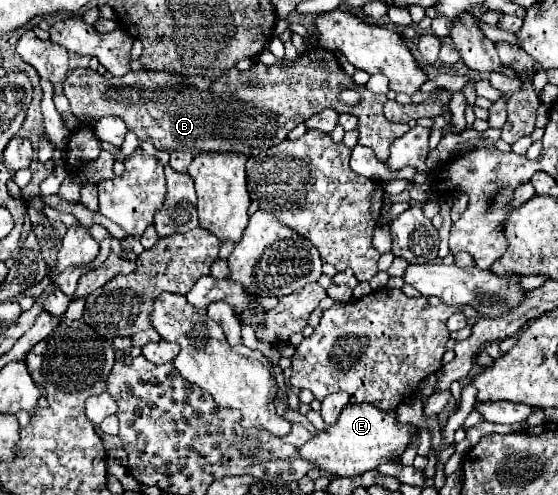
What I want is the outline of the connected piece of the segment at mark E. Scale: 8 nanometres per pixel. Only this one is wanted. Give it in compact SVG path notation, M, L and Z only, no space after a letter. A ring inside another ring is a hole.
M348 404L340 418L326 430L316 432L304 446L298 448L300 456L334 476L360 476L366 470L374 470L382 462L398 458L412 442L414 430L410 426L396 424L396 414L382 412L370 404ZM356 472L356 474L354 474Z

